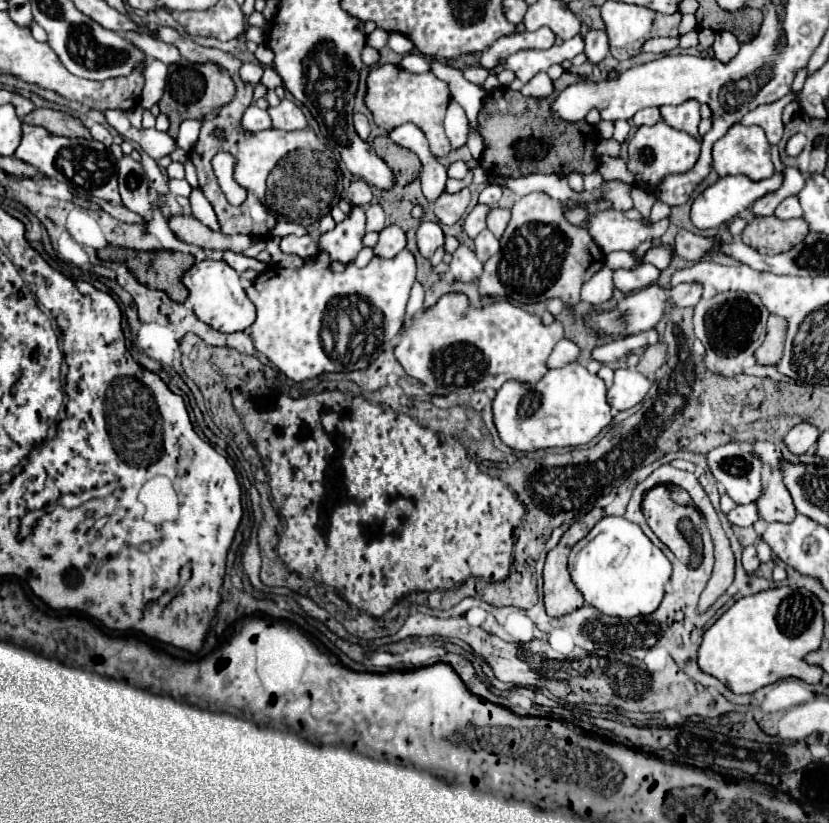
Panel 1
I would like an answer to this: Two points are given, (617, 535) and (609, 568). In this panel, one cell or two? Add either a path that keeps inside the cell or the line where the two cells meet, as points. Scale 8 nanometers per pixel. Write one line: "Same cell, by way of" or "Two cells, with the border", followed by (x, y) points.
Same cell, by way of (609, 536), (605, 571)

